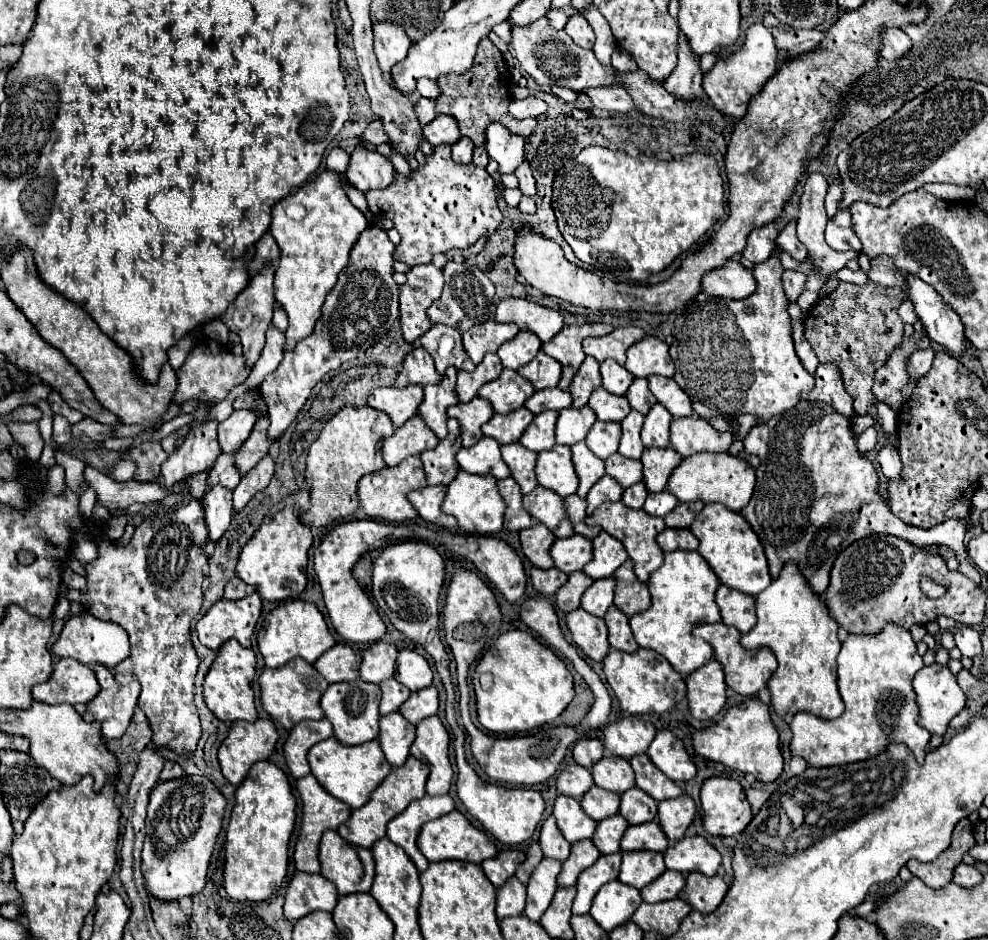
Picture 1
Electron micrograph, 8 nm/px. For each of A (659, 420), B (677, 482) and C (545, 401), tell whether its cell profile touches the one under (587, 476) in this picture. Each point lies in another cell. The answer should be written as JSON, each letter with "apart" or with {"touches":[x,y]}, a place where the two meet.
{"A":"apart","B":"apart","C":"apart"}

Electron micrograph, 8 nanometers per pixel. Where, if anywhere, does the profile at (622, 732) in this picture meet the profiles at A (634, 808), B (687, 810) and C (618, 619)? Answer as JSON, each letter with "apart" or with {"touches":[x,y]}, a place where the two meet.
{"A":"apart","B":"apart","C":"apart"}

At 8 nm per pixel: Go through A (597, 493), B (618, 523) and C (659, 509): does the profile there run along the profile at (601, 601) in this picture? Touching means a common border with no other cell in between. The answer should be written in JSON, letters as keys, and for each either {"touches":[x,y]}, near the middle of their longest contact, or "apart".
{"A":"apart","B":"apart","C":"apart"}

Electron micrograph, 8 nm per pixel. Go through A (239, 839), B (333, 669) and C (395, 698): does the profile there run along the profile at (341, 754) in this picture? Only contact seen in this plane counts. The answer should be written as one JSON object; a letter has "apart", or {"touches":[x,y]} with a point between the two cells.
{"A":"apart","B":"apart","C":"apart"}

